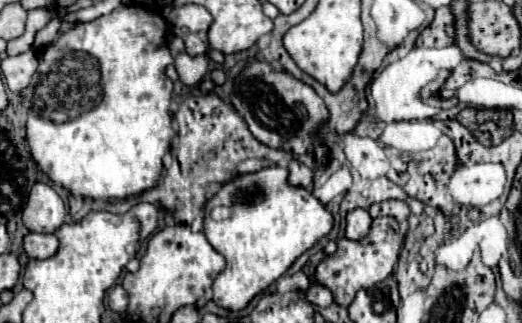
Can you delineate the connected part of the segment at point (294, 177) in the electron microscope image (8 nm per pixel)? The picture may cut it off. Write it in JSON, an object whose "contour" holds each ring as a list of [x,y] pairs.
{"contour":[[[296,159],[290,161],[288,171],[290,171],[290,175],[288,175],[288,183],[290,185],[294,185],[294,187],[306,187],[306,189],[312,185],[312,171],[306,165],[298,163]]]}

